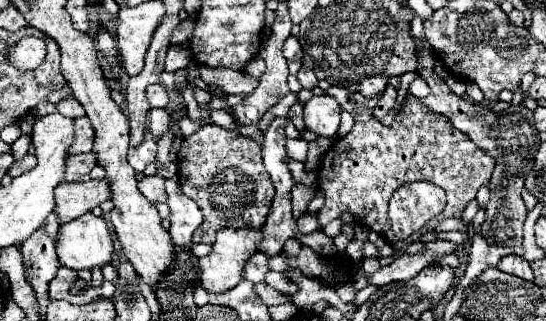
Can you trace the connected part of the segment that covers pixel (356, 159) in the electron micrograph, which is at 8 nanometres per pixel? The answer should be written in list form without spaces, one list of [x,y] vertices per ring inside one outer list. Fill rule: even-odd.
[[[406,94],[402,110],[398,112],[396,120],[390,126],[380,126],[380,122],[370,112],[358,112],[354,114],[352,130],[344,138],[334,140],[330,150],[322,156],[316,190],[324,196],[324,206],[316,214],[318,230],[324,230],[328,222],[338,220],[344,214],[352,214],[356,222],[360,222],[360,226],[364,226],[370,232],[376,232],[392,246],[392,230],[388,224],[388,200],[400,184],[406,184],[412,180],[424,180],[424,182],[432,182],[440,186],[446,192],[447,204],[444,211],[427,224],[426,231],[433,231],[441,221],[462,216],[466,204],[476,196],[478,188],[490,182],[492,170],[494,170],[494,160],[488,154],[480,152],[480,148],[476,148],[466,134],[452,128],[452,124],[444,116],[430,112],[430,108],[426,108],[420,102],[420,98]]]

